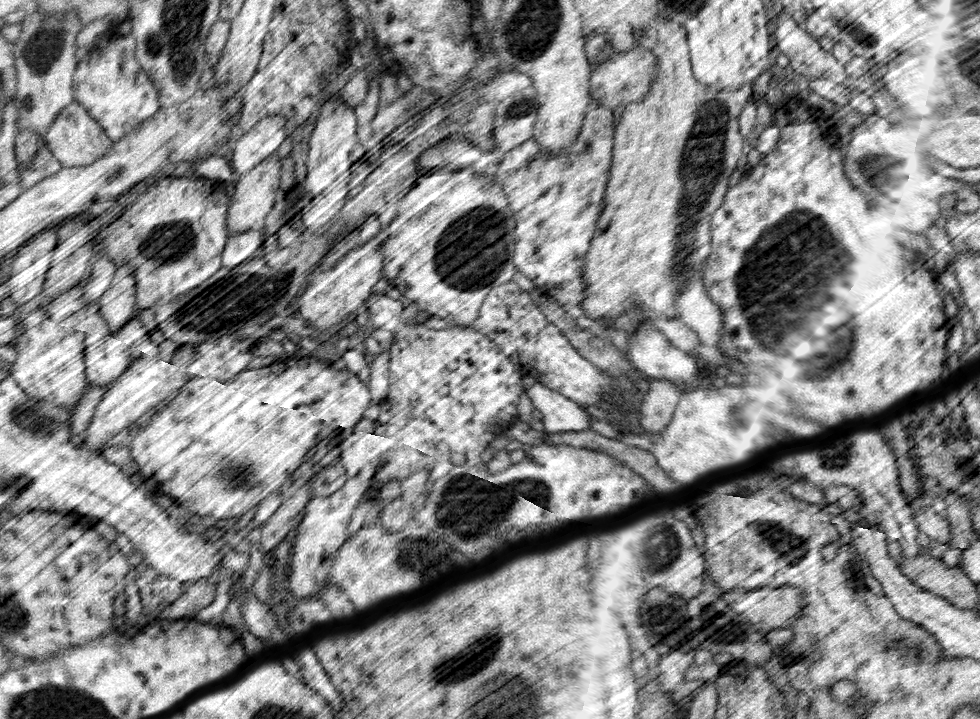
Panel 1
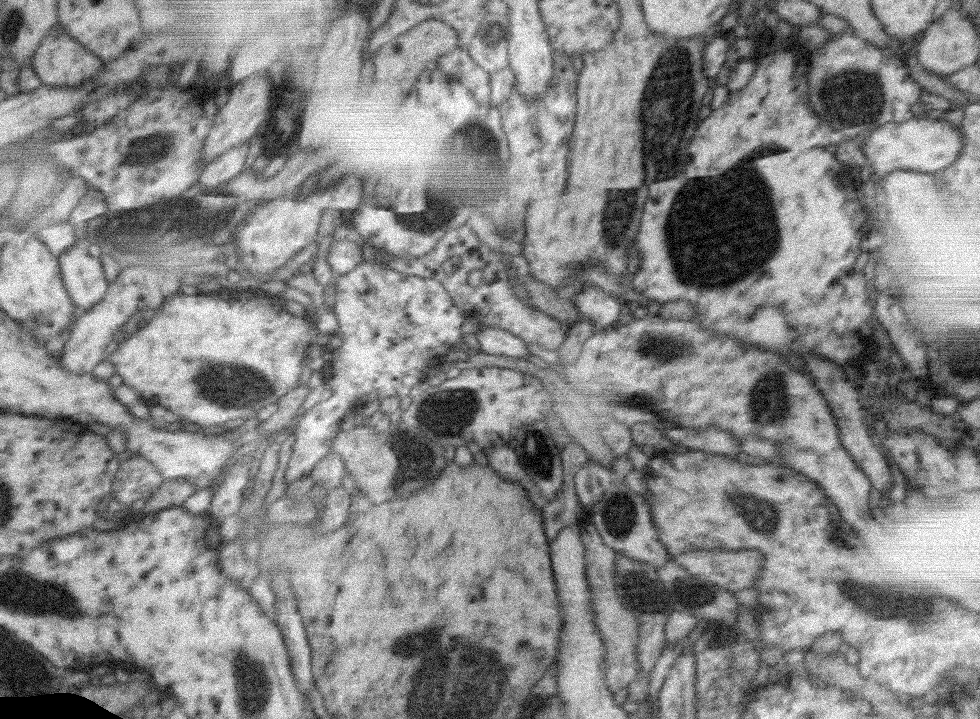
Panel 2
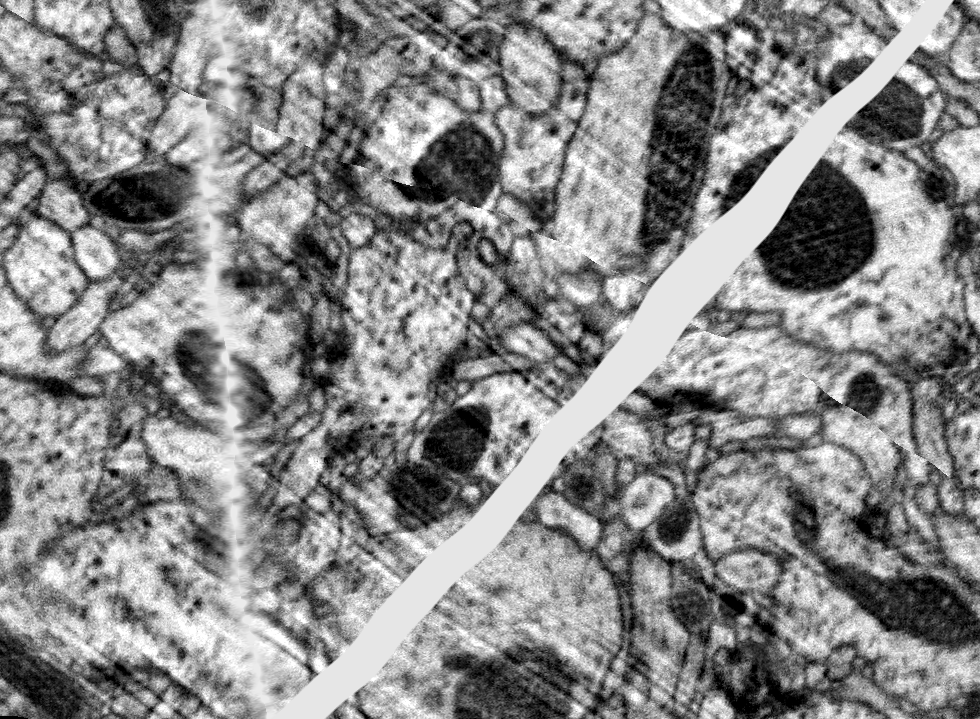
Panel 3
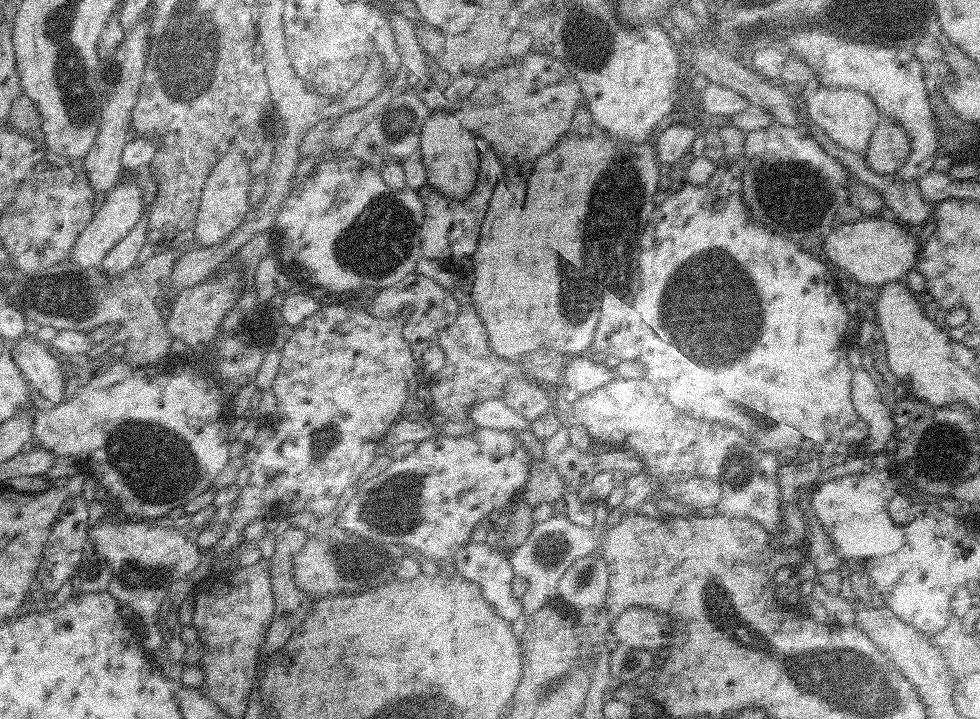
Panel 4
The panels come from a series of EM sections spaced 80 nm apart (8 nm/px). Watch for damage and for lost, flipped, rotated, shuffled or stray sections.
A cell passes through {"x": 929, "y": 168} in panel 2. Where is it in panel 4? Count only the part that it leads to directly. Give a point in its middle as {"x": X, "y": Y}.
{"x": 877, "y": 252}

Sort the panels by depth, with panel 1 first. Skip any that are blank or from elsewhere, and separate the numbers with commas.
1, 2, 3, 4

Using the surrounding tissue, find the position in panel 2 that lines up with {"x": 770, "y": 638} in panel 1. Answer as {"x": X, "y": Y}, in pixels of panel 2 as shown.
{"x": 750, "y": 596}

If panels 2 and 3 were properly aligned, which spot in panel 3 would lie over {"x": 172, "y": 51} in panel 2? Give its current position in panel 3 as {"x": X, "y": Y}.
{"x": 149, "y": 45}

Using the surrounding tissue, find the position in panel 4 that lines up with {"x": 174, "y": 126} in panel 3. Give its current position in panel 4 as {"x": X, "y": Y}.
{"x": 113, "y": 221}

